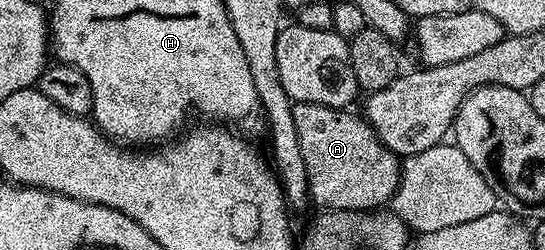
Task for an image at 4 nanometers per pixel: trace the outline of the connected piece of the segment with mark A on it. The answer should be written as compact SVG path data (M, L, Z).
M298 102L292 107L294 116L294 128L298 128L298 145L302 148L302 160L306 160L306 172L308 173L308 196L313 203L317 202L317 207L320 210L362 210L365 212L375 211L383 204L391 203L392 197L396 192L396 188L400 182L401 172L401 159L396 155L393 150L386 148L382 144L382 140L375 132L372 131L372 126L368 119L361 116L359 113L351 114L351 109L345 108L342 110L335 110L329 106L322 104L310 104L309 102Z

